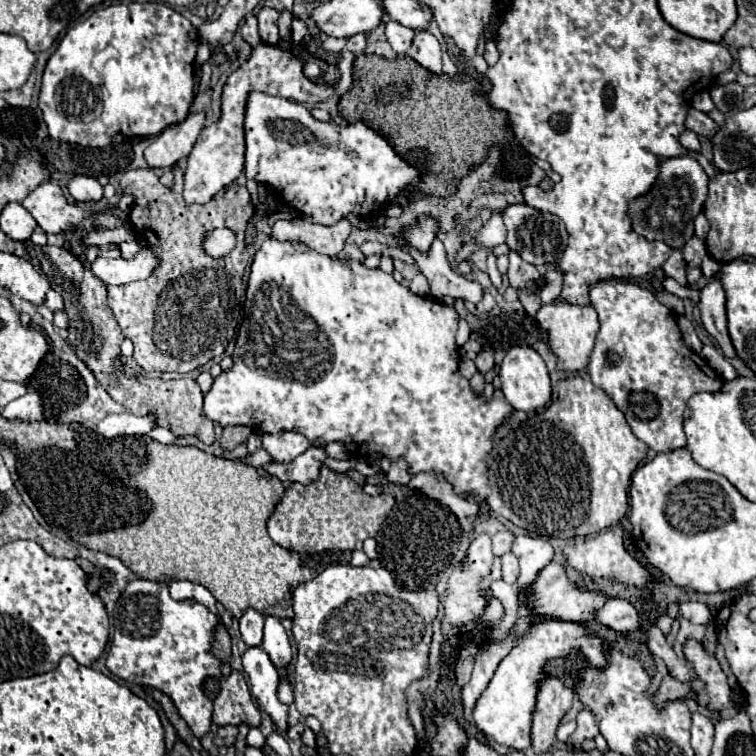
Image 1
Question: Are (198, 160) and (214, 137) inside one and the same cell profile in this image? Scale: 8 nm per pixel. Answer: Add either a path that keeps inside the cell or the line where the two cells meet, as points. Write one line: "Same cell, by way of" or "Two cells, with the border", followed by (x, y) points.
Same cell, by way of (204, 149)

